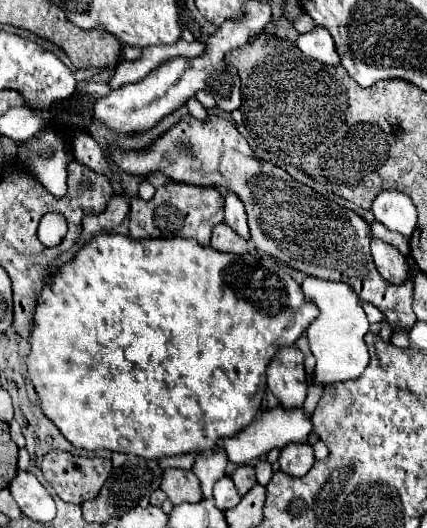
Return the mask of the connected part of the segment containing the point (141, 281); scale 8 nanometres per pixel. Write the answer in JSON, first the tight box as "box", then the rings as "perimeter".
{"box":[25,234,317,458],"perimeter":[[[99,234],[93,236],[73,260],[63,264],[53,278],[43,286],[37,310],[33,318],[33,328],[29,336],[31,352],[25,356],[25,378],[33,384],[43,414],[61,430],[61,434],[75,446],[83,450],[113,450],[121,454],[135,454],[141,458],[163,458],[189,452],[209,452],[219,440],[239,434],[249,426],[265,396],[265,368],[267,362],[281,346],[291,346],[301,332],[317,318],[317,306],[303,294],[301,286],[287,274],[287,270],[271,256],[261,254],[225,254],[211,246],[199,246],[189,238],[151,238],[133,240],[123,234]]]}

